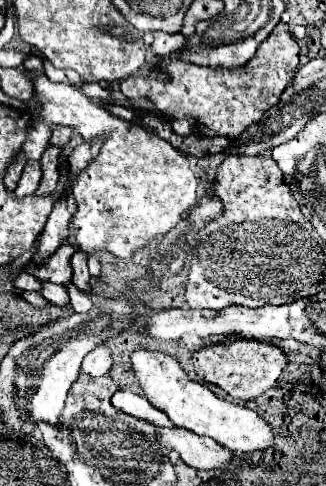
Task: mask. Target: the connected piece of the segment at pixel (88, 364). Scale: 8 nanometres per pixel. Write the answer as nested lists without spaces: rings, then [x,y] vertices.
[[[100,344],[100,346],[96,346],[96,348],[84,358],[80,372],[82,372],[82,374],[88,374],[90,378],[100,378],[100,376],[106,376],[110,368],[112,368],[110,350],[108,350],[104,344]]]

